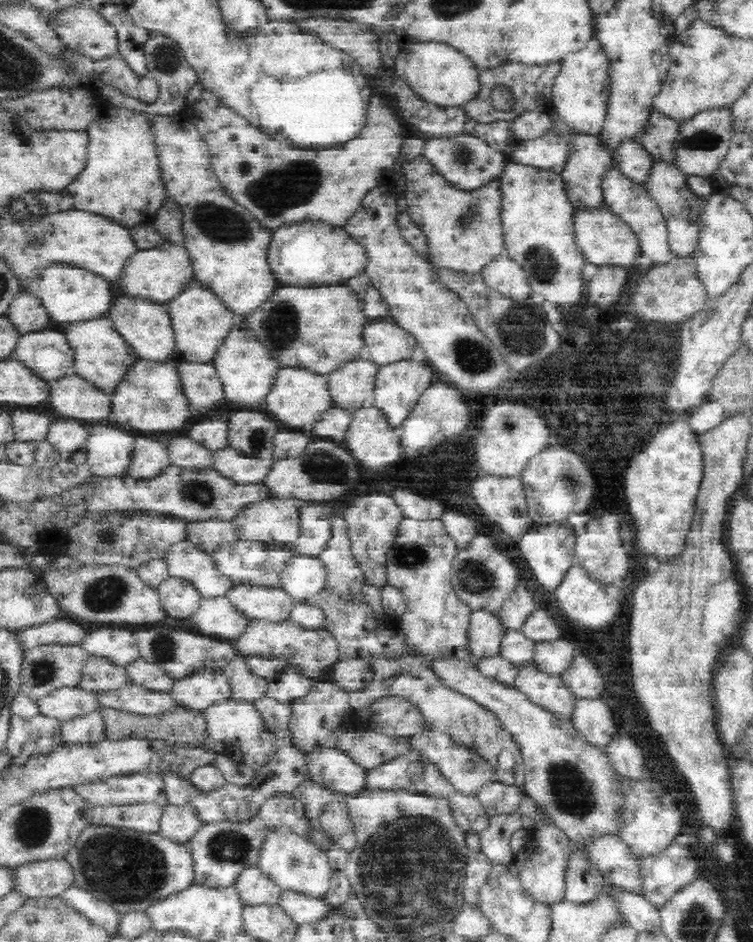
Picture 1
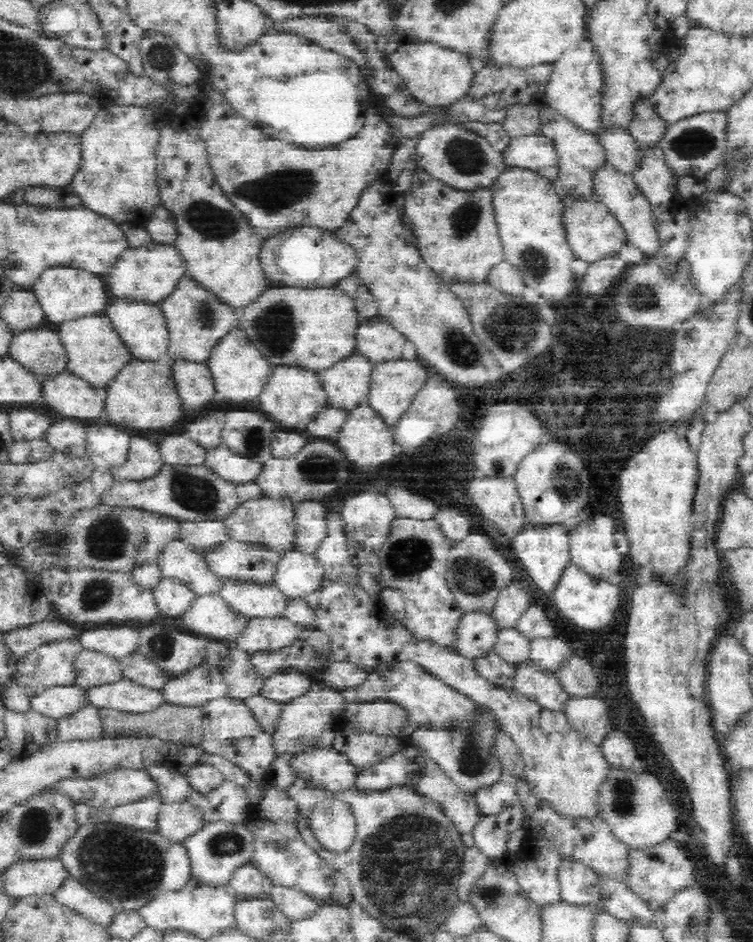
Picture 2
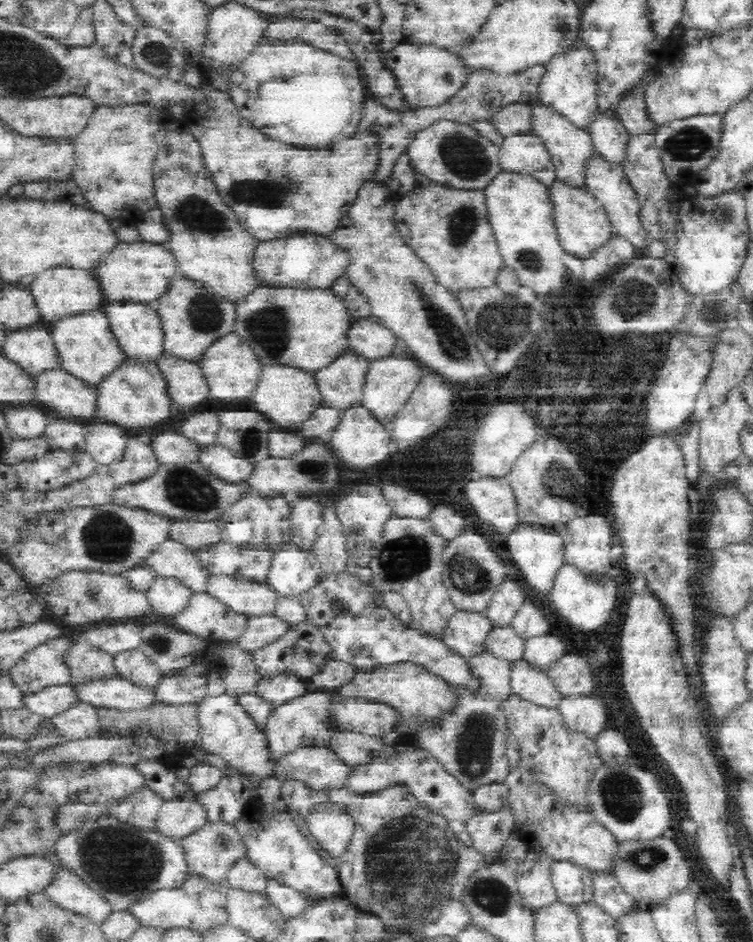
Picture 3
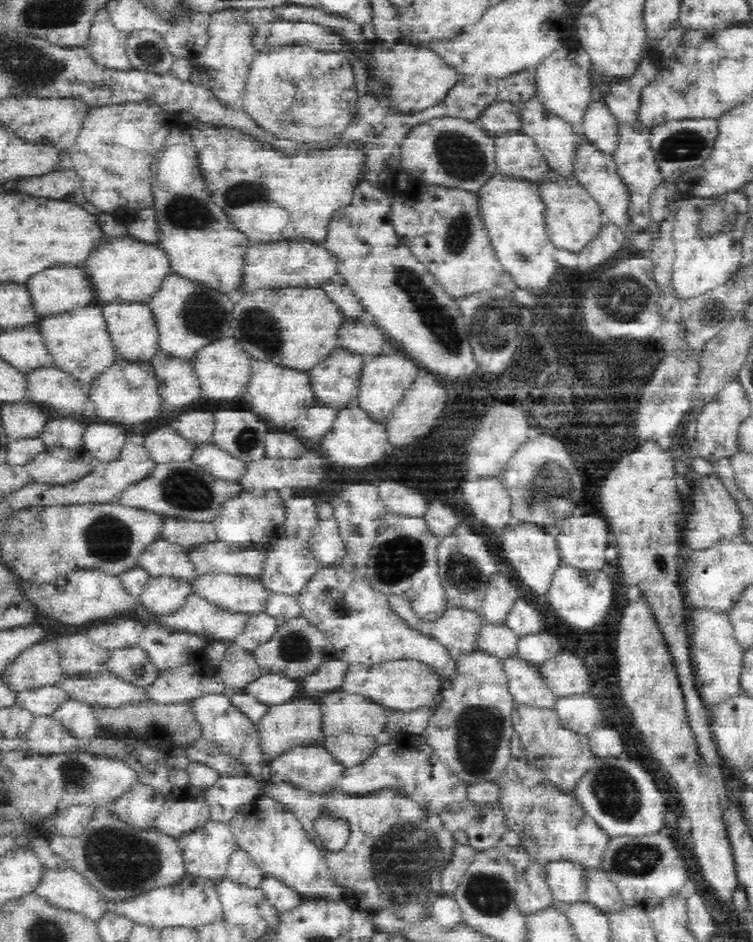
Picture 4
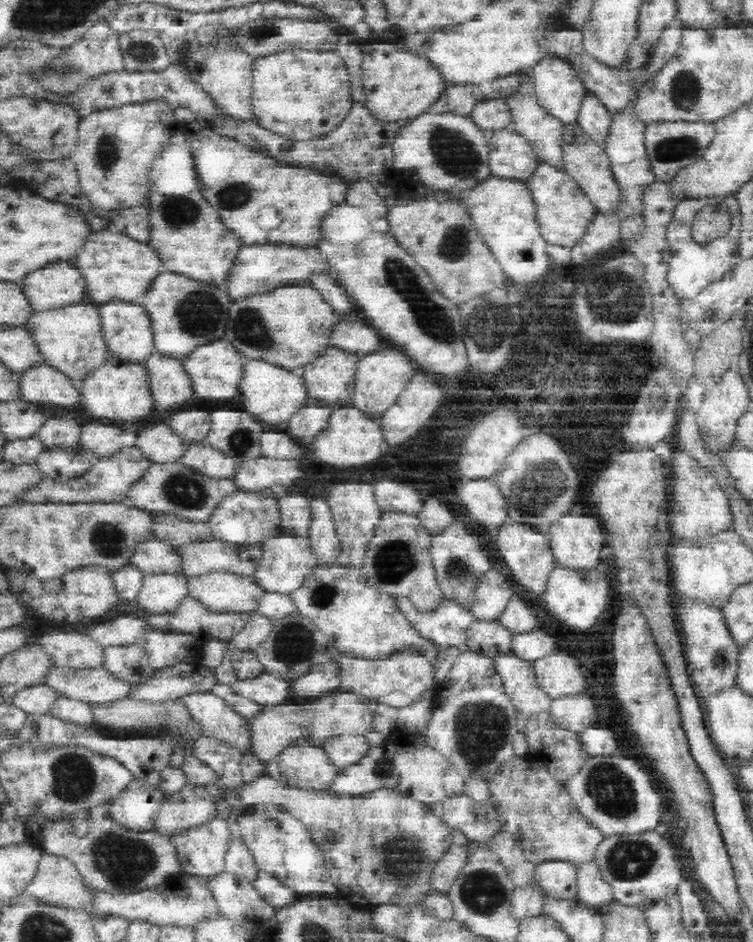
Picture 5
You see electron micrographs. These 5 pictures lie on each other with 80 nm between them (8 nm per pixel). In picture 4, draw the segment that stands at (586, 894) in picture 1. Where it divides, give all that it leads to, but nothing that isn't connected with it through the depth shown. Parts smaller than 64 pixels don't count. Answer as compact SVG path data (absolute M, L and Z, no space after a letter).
M554 860L544 865L544 883L550 889L555 901L584 901L586 877L584 868L568 860Z

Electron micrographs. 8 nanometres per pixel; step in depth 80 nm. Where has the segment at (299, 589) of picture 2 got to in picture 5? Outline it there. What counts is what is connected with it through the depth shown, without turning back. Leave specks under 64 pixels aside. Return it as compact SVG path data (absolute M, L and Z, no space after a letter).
M282 530L274 536L263 538L260 547L261 556L256 570L251 575L266 593L288 595L304 582L315 567L321 566L318 557L311 551L310 539L307 535L296 535Z

